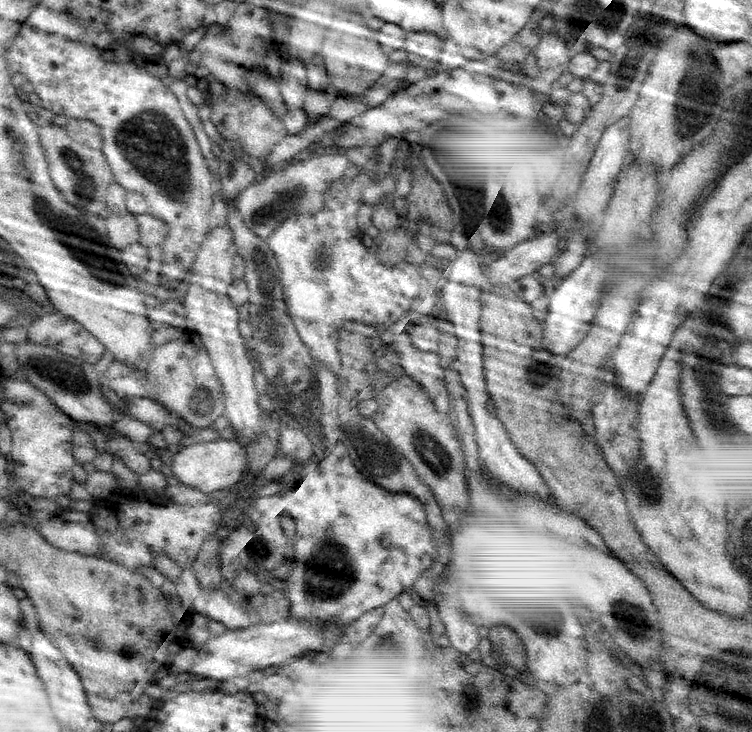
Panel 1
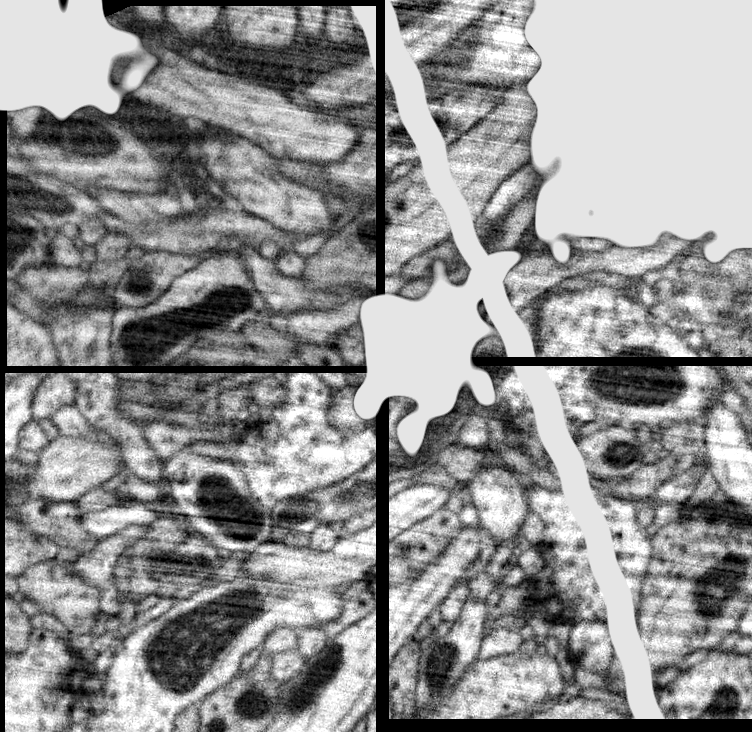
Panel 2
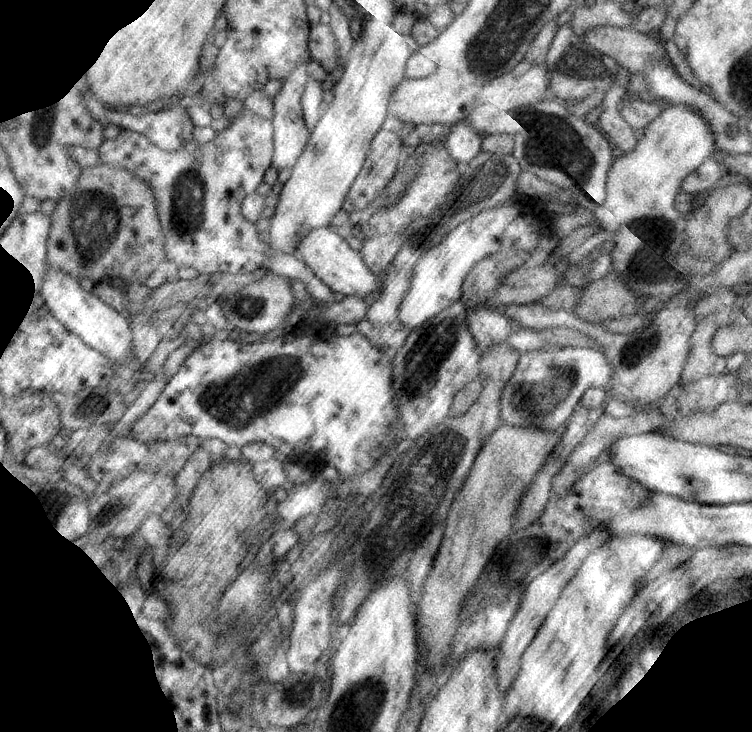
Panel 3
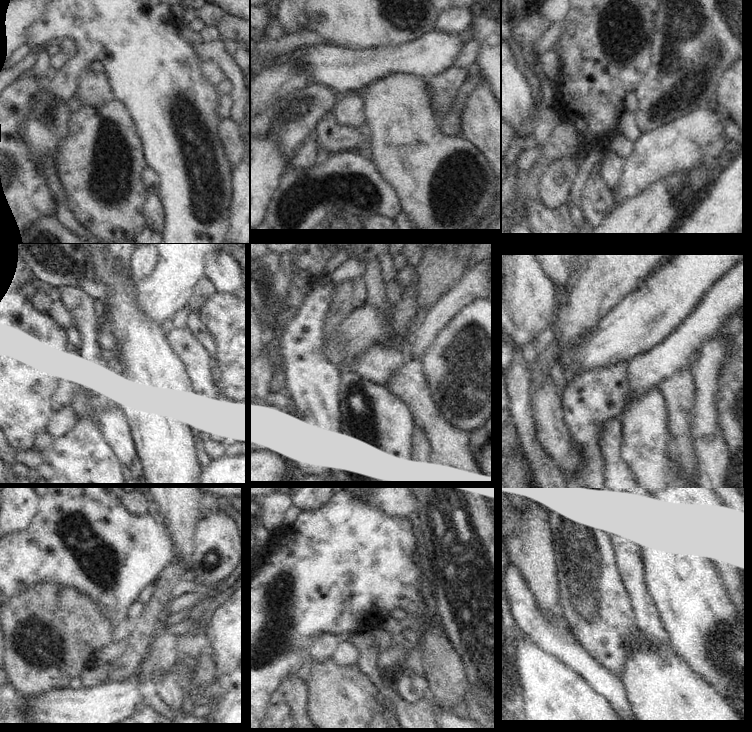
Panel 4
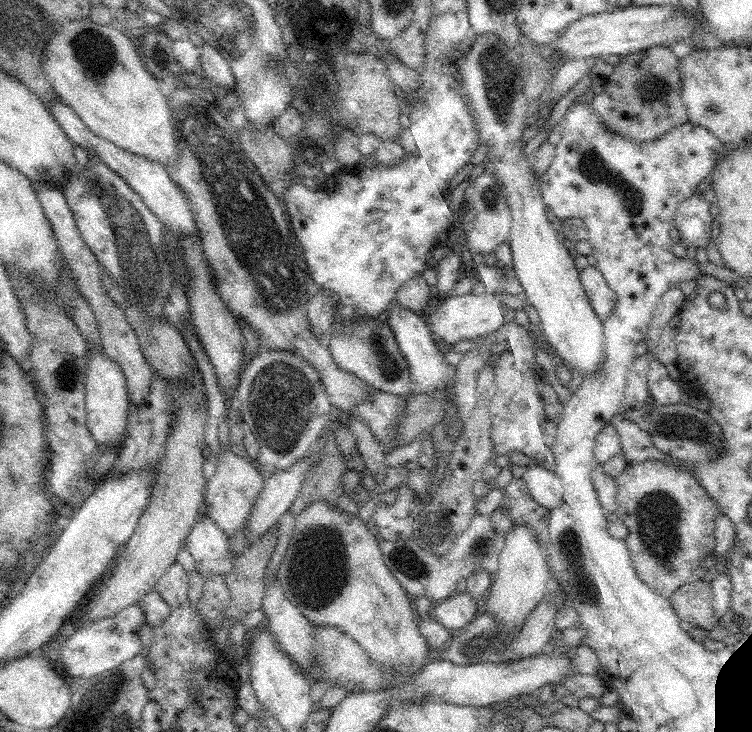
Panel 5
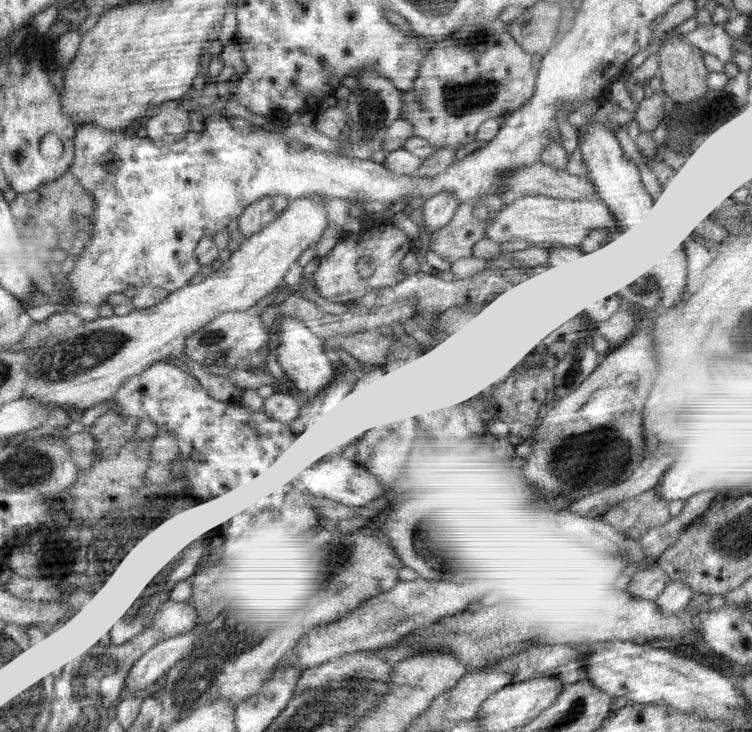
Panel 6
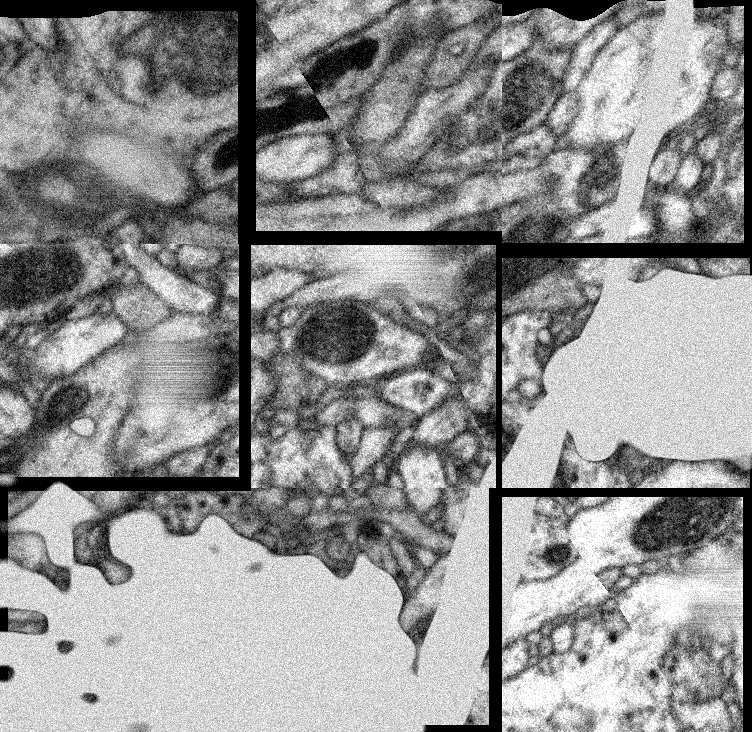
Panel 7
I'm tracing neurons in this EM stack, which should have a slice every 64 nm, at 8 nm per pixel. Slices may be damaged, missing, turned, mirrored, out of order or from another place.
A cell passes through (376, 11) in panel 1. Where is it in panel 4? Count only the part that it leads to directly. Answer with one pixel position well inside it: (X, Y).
(508, 95)

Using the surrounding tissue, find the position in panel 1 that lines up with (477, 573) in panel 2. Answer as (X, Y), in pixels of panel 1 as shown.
(155, 432)

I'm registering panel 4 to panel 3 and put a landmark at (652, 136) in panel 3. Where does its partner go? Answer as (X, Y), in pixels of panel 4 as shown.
(379, 113)

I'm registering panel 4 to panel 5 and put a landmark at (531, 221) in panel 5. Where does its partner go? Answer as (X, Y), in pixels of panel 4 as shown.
(177, 522)

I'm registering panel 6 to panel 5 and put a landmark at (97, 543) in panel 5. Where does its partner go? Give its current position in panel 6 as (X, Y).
(634, 668)

